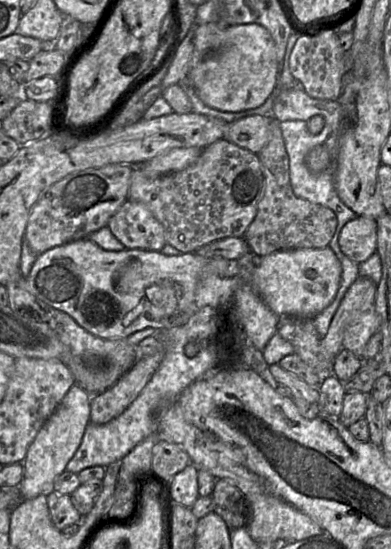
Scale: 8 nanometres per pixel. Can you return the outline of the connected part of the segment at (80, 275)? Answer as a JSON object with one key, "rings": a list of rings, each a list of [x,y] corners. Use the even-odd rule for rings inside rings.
{"rings":[[[83,238],[69,242],[60,246],[53,247],[44,253],[37,255],[30,274],[25,278],[26,289],[38,296],[42,301],[51,307],[65,312],[74,321],[91,335],[101,339],[127,339],[132,334],[150,328],[155,330],[168,330],[175,327],[184,326],[190,318],[197,312],[195,303],[196,289],[203,267],[212,258],[205,258],[196,253],[184,253],[178,256],[165,256],[161,252],[146,251],[140,249],[123,249],[122,251],[107,251],[99,247],[94,242]]]}

